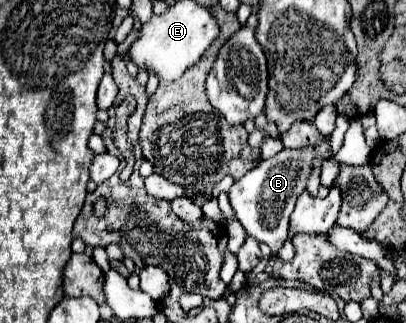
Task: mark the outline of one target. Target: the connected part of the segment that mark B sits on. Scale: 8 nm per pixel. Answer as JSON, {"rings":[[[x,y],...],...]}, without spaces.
{"rings":[[[323,141],[317,147],[283,149],[275,157],[263,159],[255,169],[251,169],[249,173],[245,173],[227,191],[227,197],[229,197],[229,203],[231,203],[233,211],[235,211],[235,215],[237,215],[237,221],[245,227],[245,231],[253,239],[257,239],[261,243],[267,243],[271,247],[273,255],[287,241],[289,217],[291,217],[291,213],[295,209],[297,197],[307,187],[307,177],[311,173],[313,157],[319,153],[319,155],[327,155],[327,159],[329,159],[329,157],[333,157],[329,153],[329,149],[331,149],[329,141]]]}

